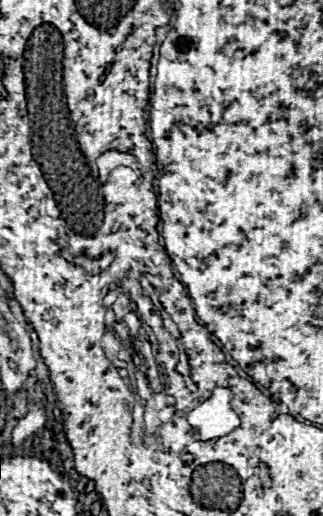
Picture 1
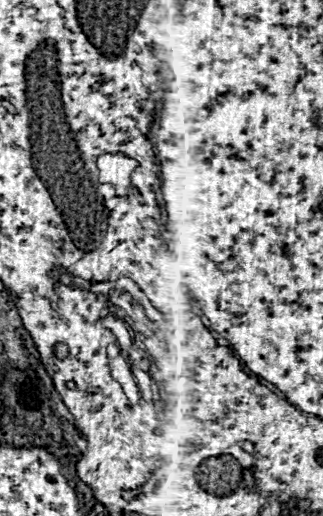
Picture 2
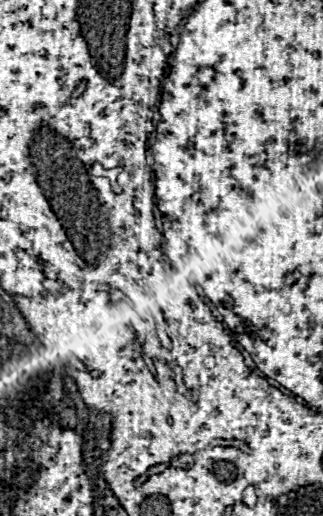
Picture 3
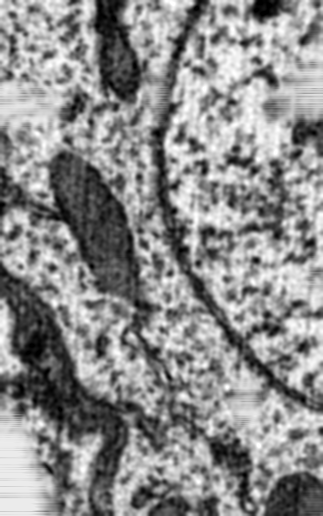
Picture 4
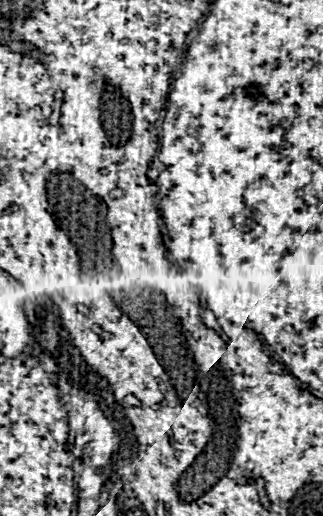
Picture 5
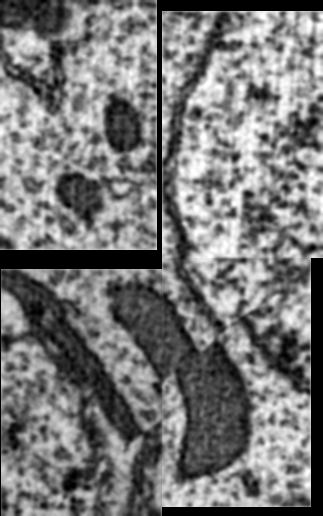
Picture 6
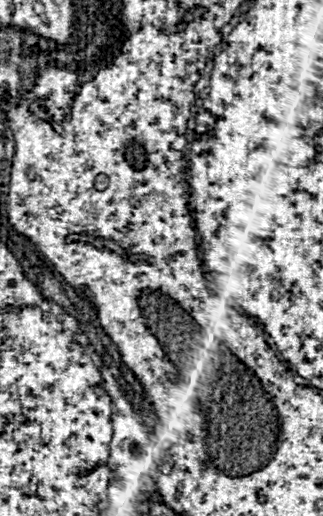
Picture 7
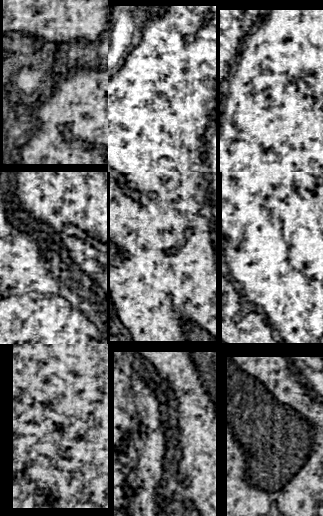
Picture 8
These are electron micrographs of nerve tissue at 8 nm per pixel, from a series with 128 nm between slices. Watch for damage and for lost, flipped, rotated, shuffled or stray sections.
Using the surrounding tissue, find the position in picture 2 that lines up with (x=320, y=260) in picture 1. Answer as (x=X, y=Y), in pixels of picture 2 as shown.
(x=320, y=254)

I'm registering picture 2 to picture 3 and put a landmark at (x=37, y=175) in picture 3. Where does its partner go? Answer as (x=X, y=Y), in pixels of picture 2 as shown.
(x=44, y=176)

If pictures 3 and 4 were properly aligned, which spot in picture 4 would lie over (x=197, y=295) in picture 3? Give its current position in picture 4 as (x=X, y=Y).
(x=189, y=290)

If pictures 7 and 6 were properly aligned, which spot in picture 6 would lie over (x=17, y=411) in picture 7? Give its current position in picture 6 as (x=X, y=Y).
(x=12, y=421)

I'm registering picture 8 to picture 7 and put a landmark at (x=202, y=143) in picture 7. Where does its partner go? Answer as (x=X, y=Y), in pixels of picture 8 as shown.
(x=205, y=141)

